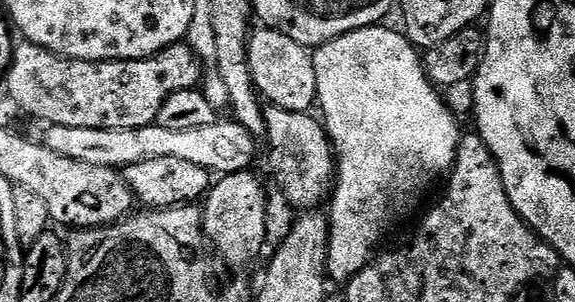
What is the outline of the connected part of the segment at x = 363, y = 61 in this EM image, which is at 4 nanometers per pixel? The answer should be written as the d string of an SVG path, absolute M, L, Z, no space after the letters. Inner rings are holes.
M373 26L370 28L359 28L353 32L347 32L344 36L339 36L337 40L331 40L320 45L315 49L314 59L316 61L316 70L321 81L326 82L326 96L328 92L328 108L338 115L348 115L348 176L352 179L352 197L349 200L331 201L332 212L330 211L330 227L328 229L328 280L341 280L347 282L353 280L360 271L368 264L371 264L377 255L376 247L380 244L380 239L388 232L388 227L392 224L396 212L404 212L407 208L412 208L416 204L416 199L435 182L439 176L447 177L453 171L454 165L458 160L458 153L462 148L462 131L460 124L456 121L456 116L450 109L444 105L441 93L438 91L431 78L426 74L424 62L421 53L415 44L408 41L407 35L403 31L395 32L392 28L385 26Z

